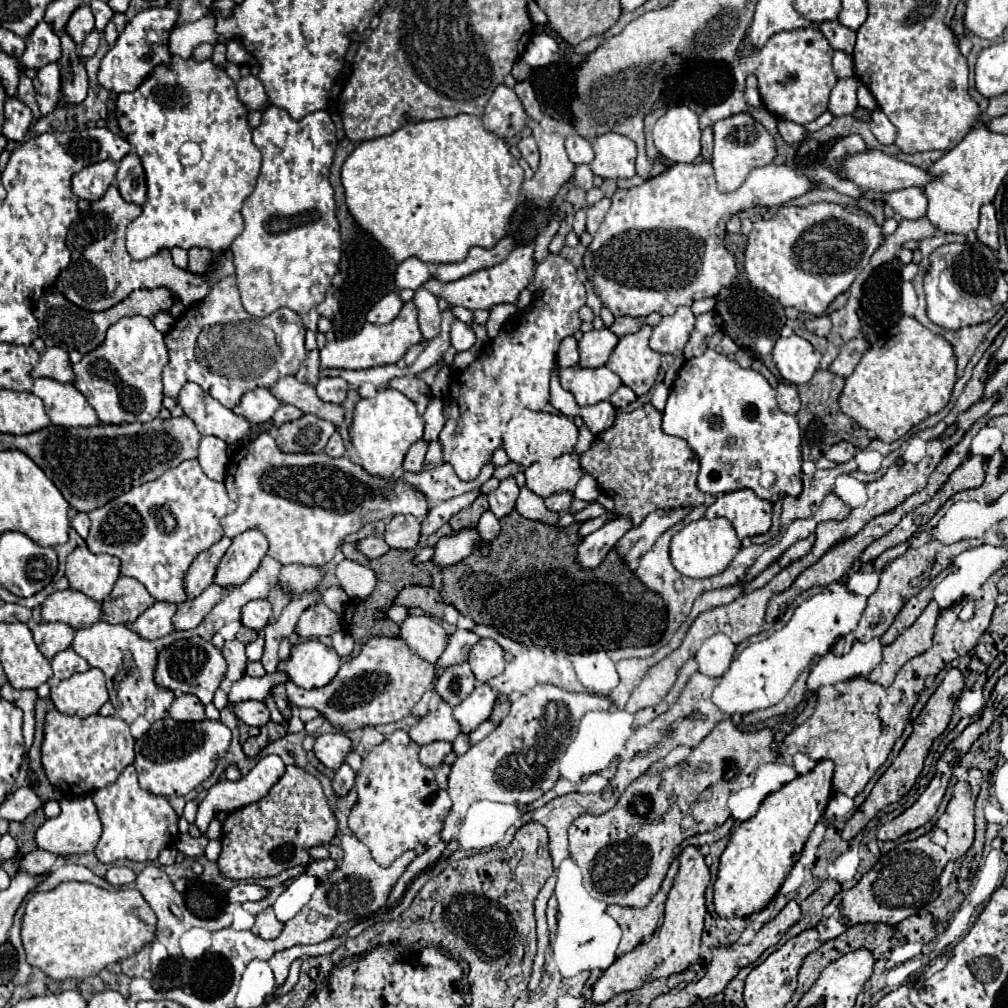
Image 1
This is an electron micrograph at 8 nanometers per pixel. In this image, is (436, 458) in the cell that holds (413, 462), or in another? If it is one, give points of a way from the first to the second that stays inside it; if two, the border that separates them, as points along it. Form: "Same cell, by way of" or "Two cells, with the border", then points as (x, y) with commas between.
Two cells, with the border (426, 468), (424, 460), (426, 452), (428, 451), (429, 443)

